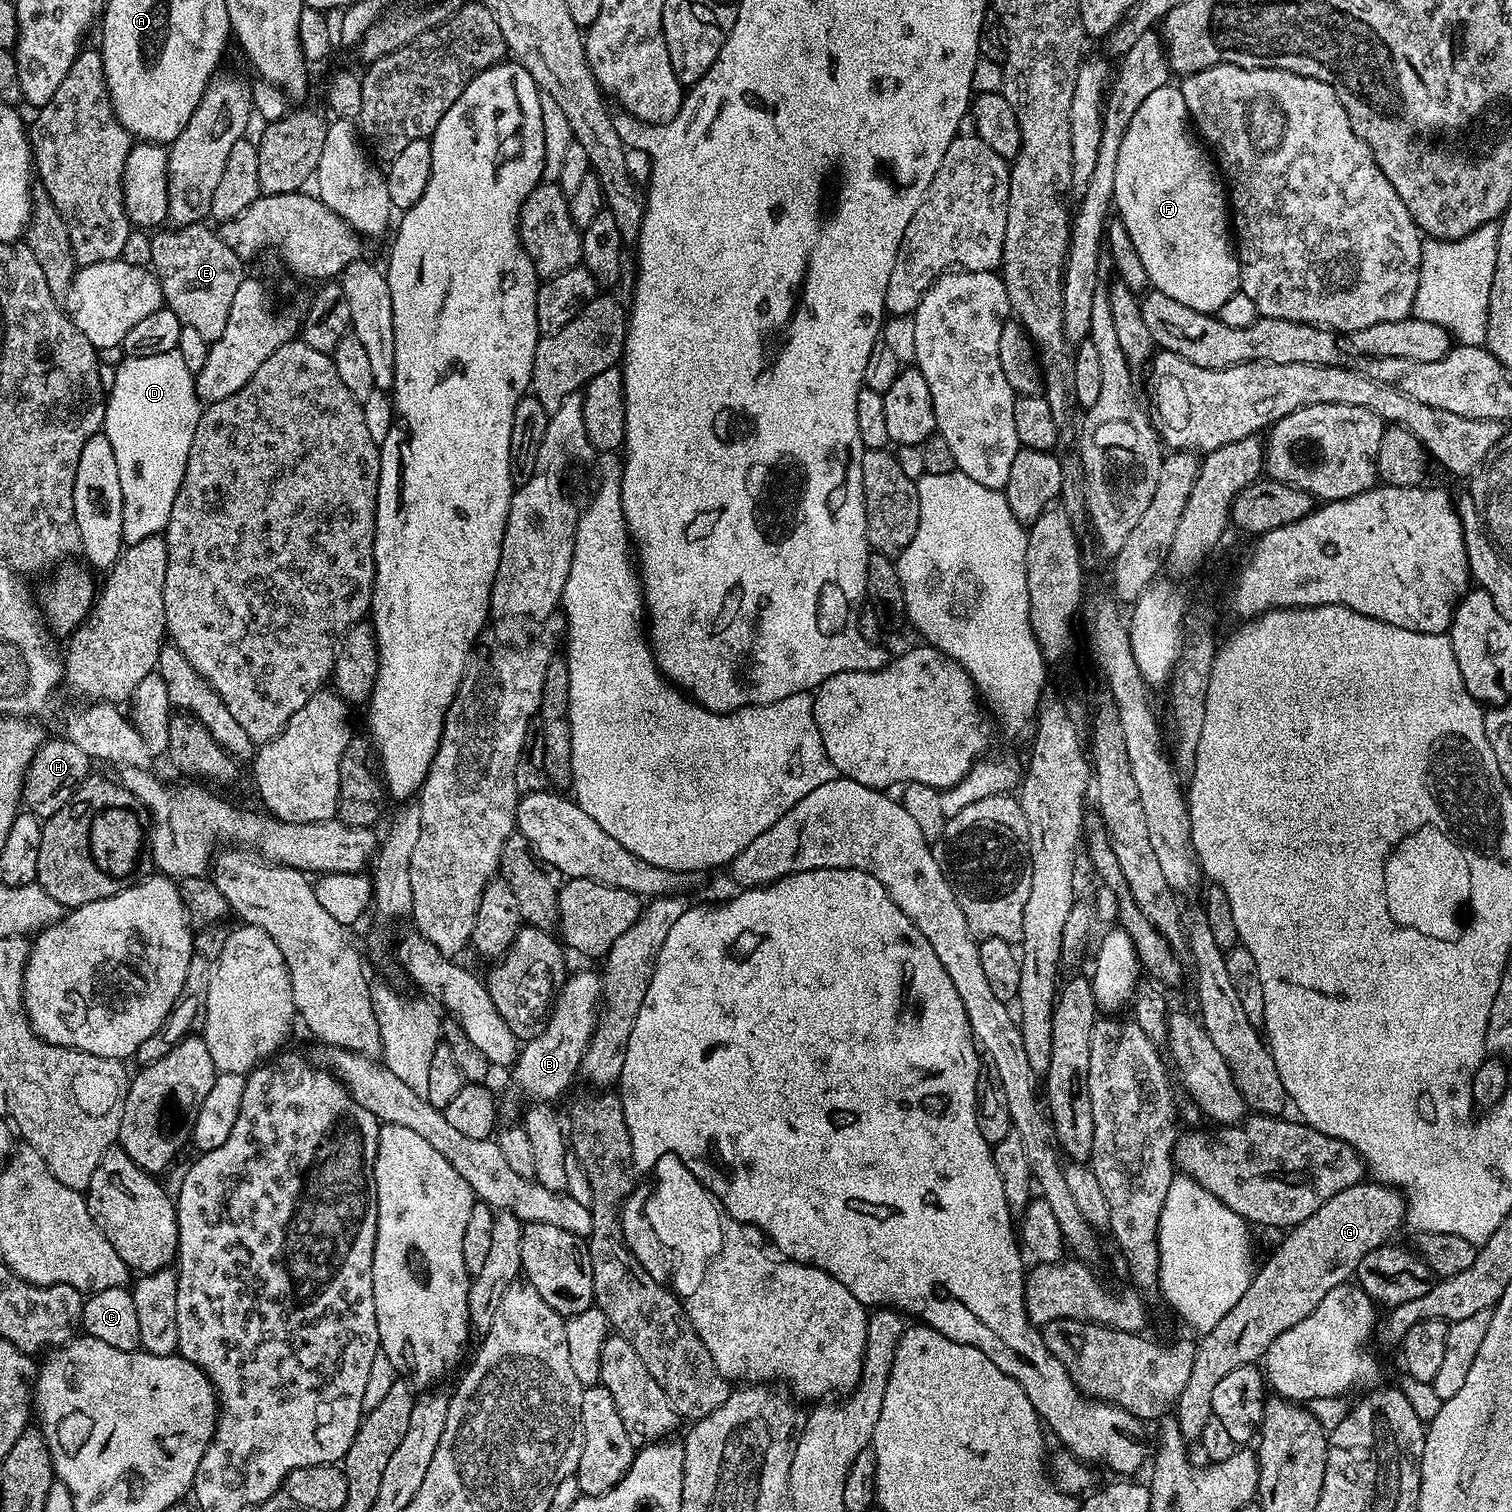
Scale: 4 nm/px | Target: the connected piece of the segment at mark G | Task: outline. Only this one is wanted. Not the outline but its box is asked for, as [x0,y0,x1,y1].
[1174,1182,1406,1441]

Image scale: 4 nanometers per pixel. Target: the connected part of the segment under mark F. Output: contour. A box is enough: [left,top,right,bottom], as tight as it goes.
[1112,84,1240,313]

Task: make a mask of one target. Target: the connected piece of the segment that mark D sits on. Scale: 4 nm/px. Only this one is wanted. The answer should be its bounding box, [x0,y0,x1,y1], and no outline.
[102,352,202,545]

